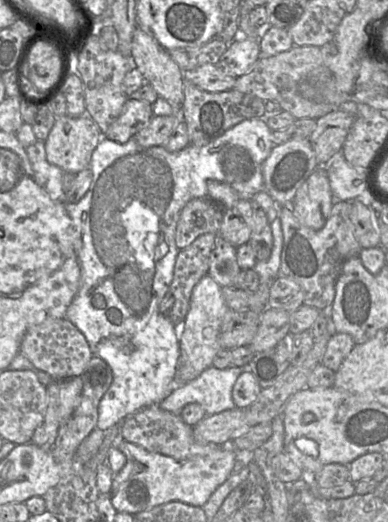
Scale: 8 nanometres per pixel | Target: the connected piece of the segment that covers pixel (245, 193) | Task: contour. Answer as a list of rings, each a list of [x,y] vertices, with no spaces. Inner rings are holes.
[[[251,118],[238,123],[206,145],[188,145],[177,152],[169,152],[163,146],[145,148],[135,138],[119,143],[106,137],[101,139],[93,151],[89,166],[92,171],[89,190],[78,202],[65,203],[72,220],[73,246],[81,268],[80,286],[65,317],[83,333],[92,354],[108,364],[113,380],[99,402],[97,427],[77,449],[77,465],[85,464],[97,453],[108,427],[121,424],[143,407],[158,404],[163,410],[180,414],[187,404],[199,403],[205,409],[206,416],[236,407],[232,389],[248,365],[226,369],[211,366],[194,380],[174,387],[180,356],[180,334],[169,316],[160,312],[159,305],[169,291],[180,251],[175,241],[180,213],[190,200],[208,197],[208,180],[229,184],[241,199],[253,201],[255,206],[266,213],[273,235],[272,252],[267,260],[257,261],[253,270],[258,274],[260,283],[274,282],[280,276],[283,247],[280,206],[264,190],[262,175],[262,165],[275,146],[272,135],[273,131],[266,124],[266,118]]]

